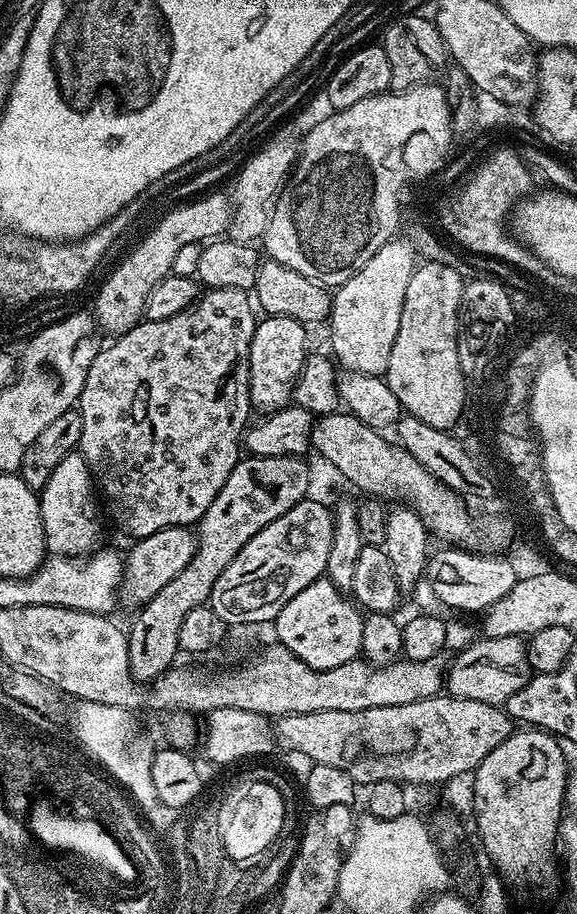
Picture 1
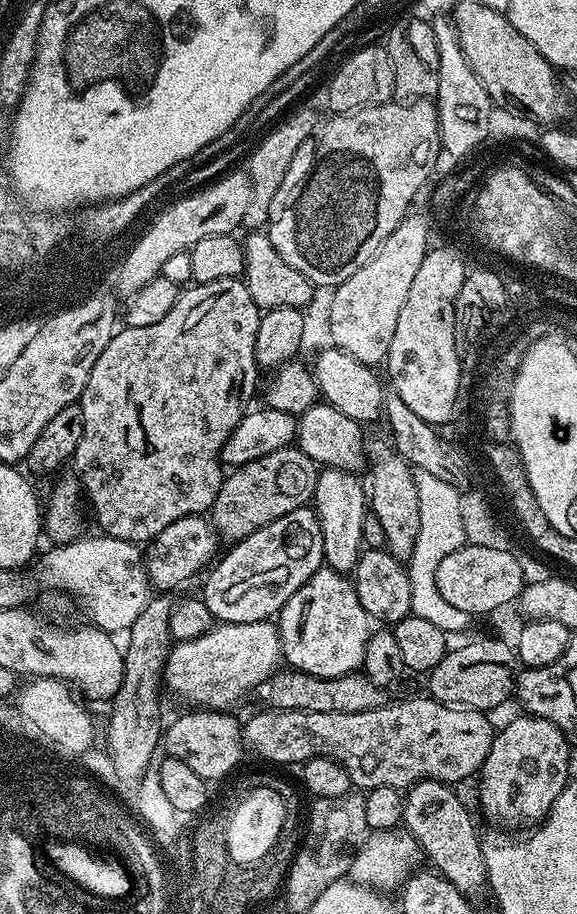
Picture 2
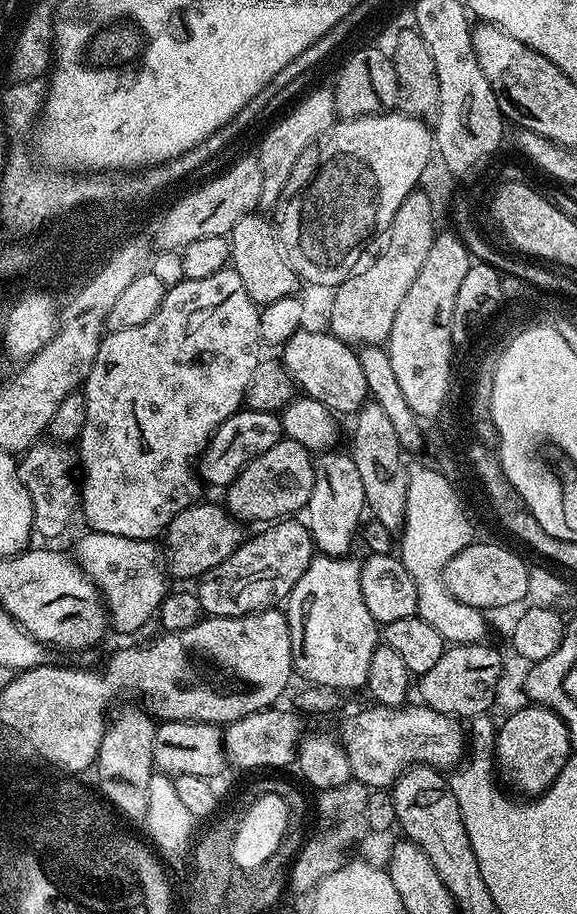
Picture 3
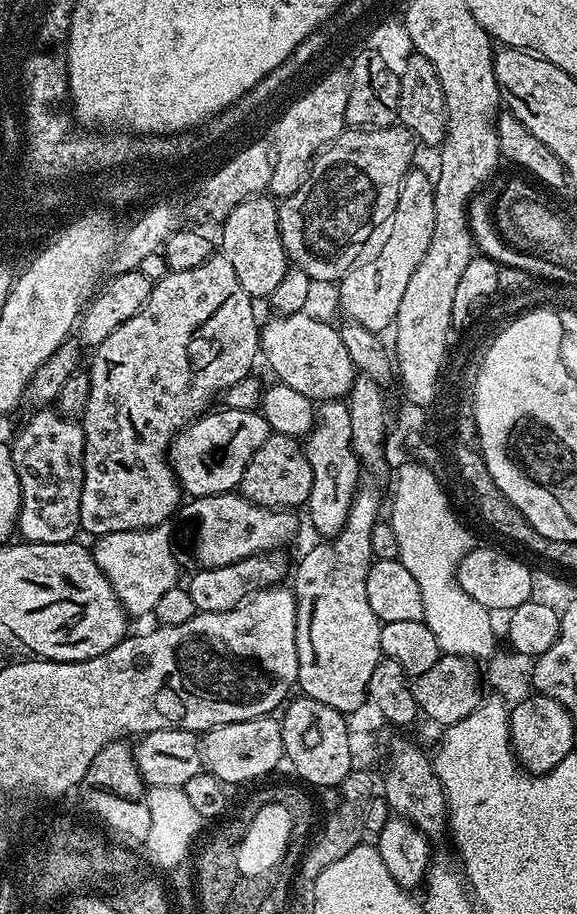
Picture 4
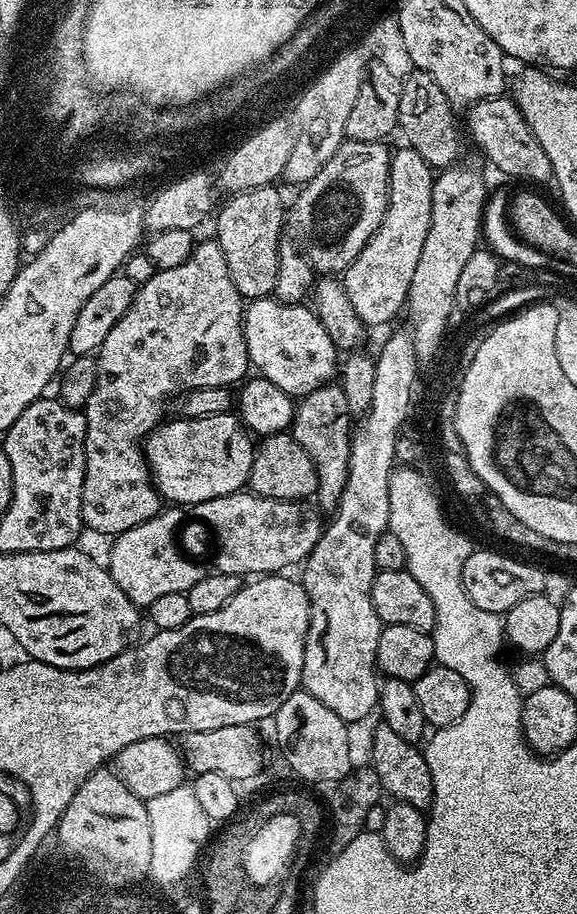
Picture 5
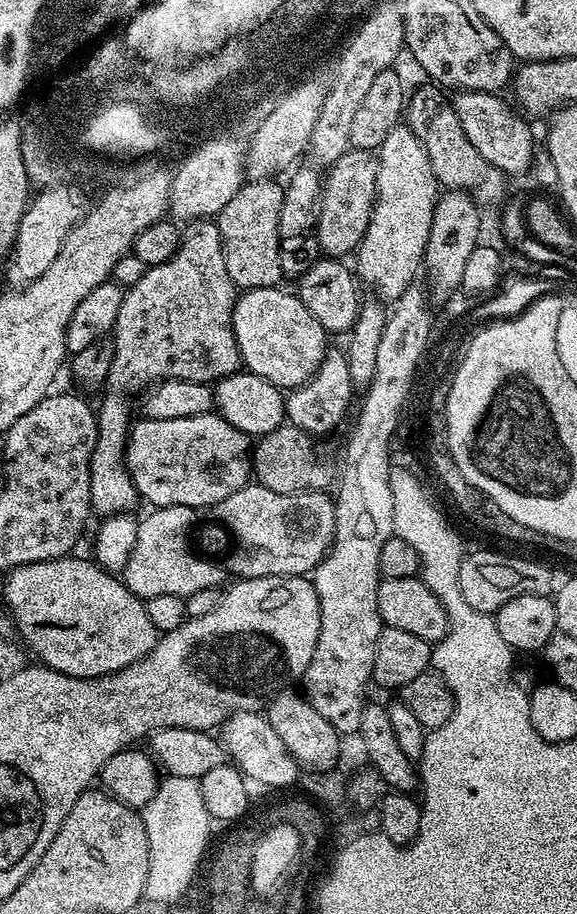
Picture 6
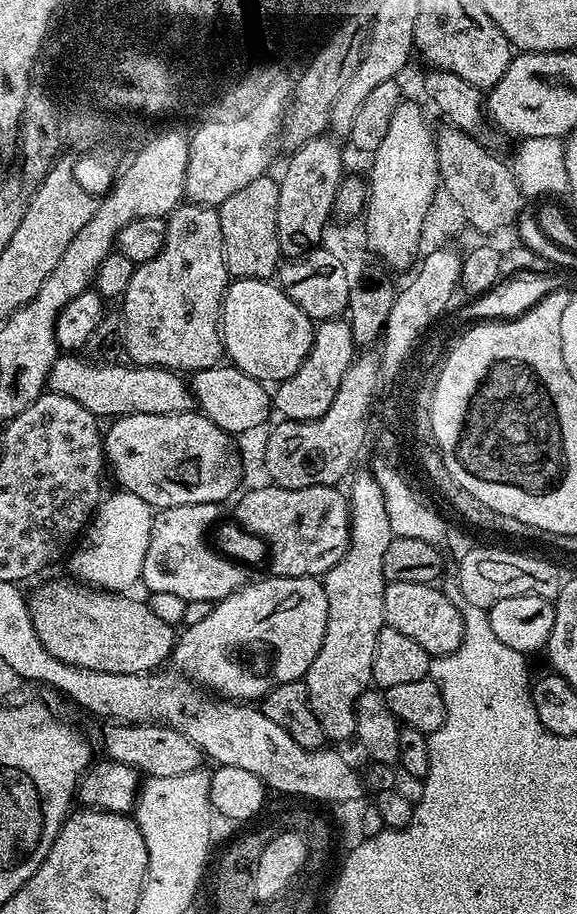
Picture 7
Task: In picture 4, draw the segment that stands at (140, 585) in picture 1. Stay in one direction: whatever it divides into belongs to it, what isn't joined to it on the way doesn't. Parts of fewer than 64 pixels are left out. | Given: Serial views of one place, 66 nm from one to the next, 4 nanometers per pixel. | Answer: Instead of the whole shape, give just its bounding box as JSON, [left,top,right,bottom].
[182,491,300,568]

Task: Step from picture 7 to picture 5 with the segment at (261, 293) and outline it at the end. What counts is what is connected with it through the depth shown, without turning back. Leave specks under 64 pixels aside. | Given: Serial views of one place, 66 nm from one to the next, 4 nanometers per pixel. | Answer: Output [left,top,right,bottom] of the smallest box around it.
[244,298,338,398]

